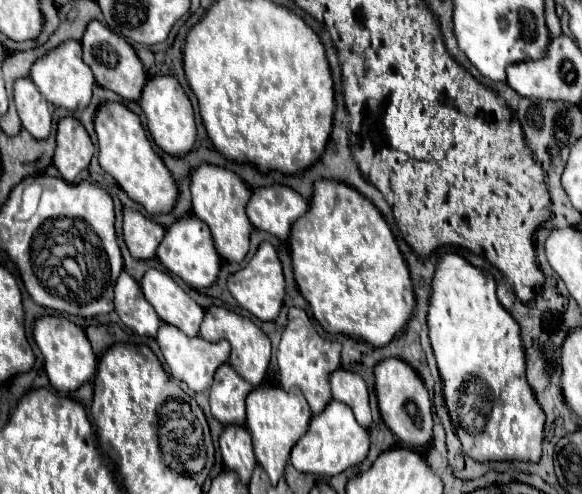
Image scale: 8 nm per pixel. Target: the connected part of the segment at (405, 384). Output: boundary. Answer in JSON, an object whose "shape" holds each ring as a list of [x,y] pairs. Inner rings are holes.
{"shape":[[[388,358],[376,366],[376,396],[382,420],[406,446],[426,446],[432,440],[432,404],[420,376],[398,358]]]}

